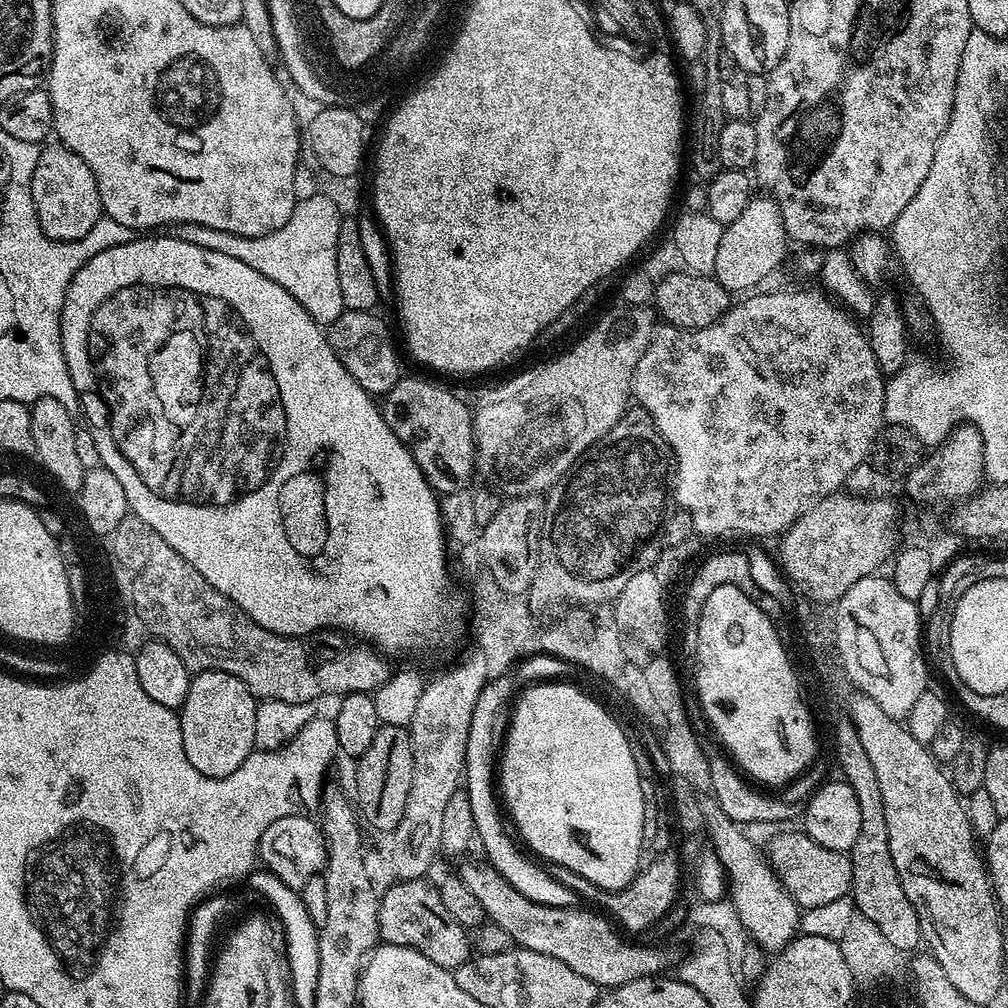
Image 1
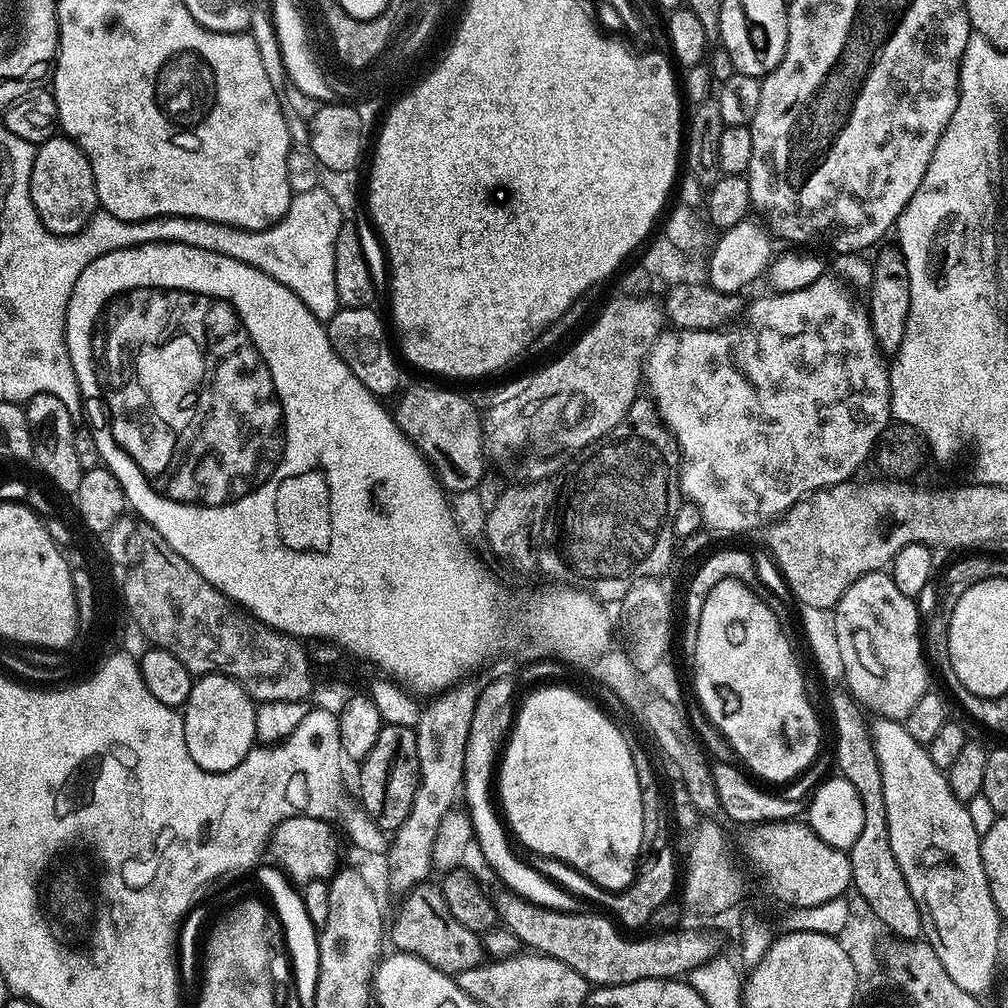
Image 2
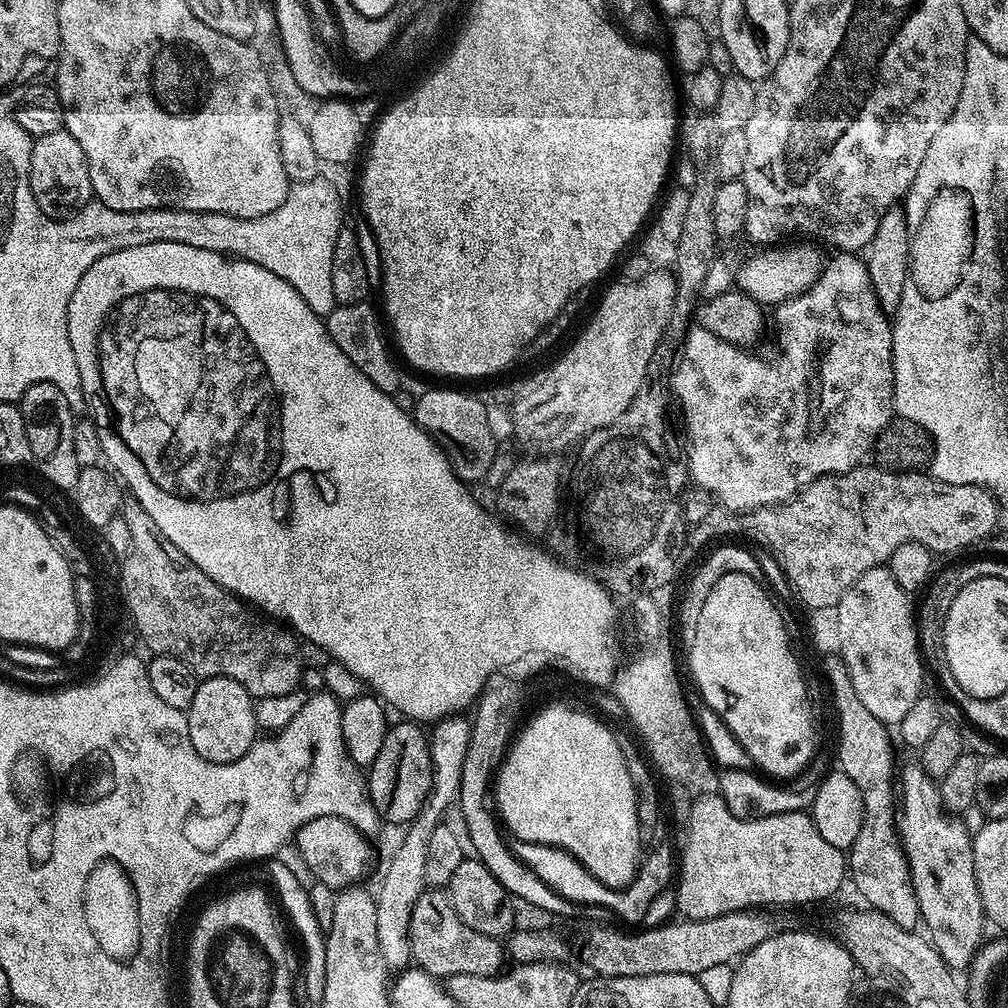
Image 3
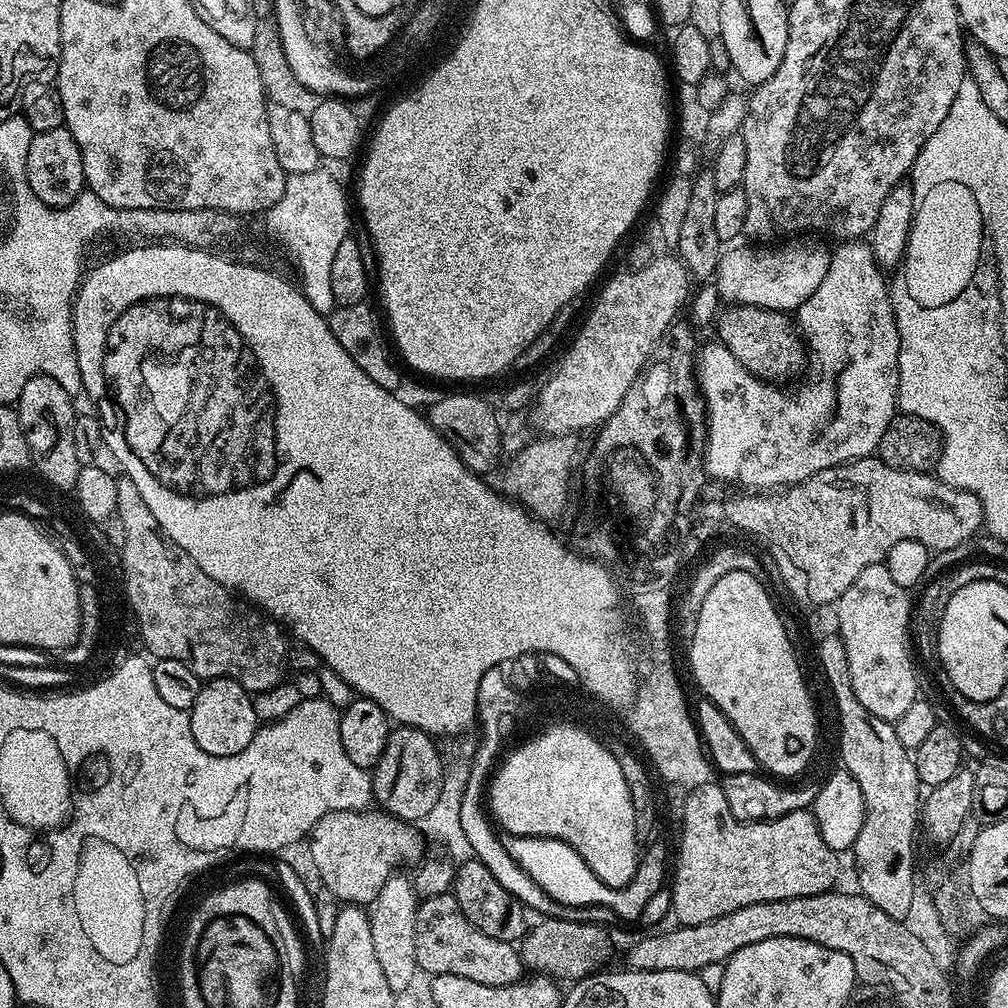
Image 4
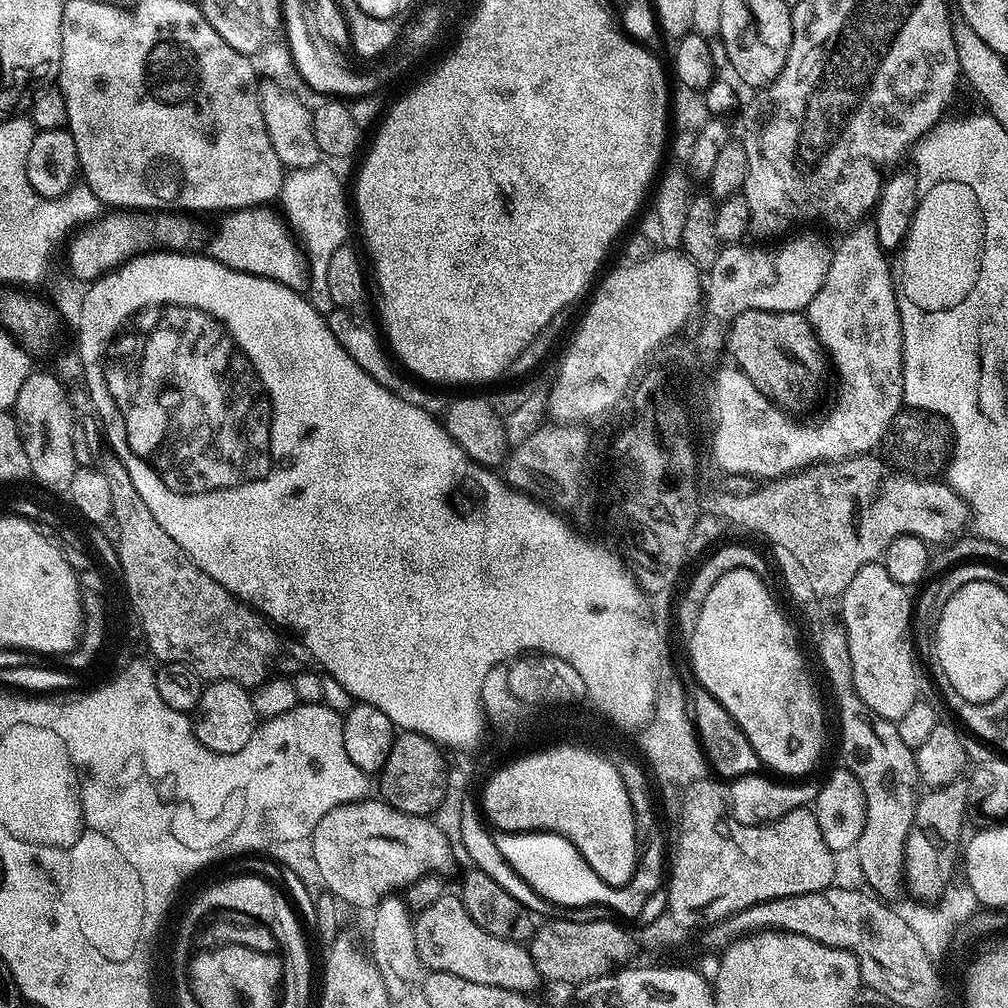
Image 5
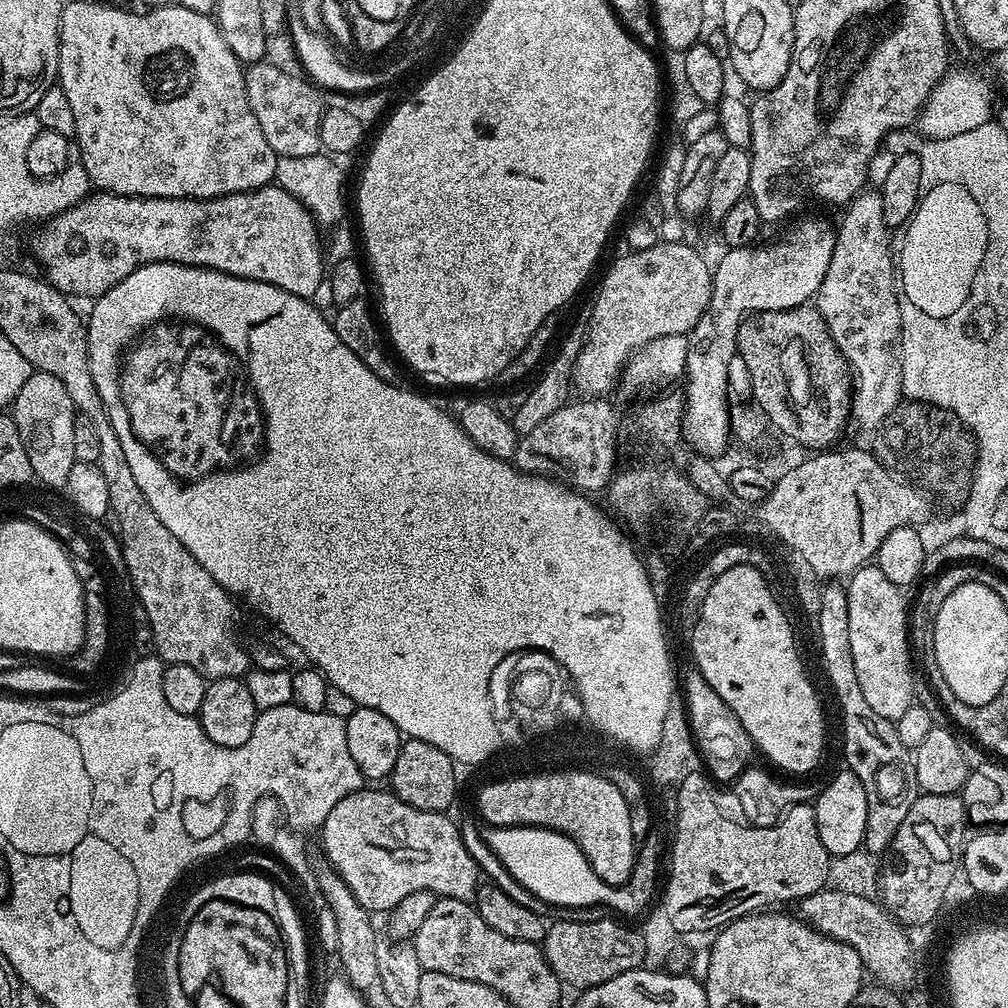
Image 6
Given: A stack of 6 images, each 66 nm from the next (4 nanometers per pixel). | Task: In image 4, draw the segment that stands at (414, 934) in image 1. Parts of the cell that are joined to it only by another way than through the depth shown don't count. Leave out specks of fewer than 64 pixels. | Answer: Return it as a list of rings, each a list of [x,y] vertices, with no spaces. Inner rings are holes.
[[[451,891],[419,901],[416,909],[414,950],[416,951],[417,969],[429,977],[438,974],[462,974],[462,978],[474,978],[474,982],[482,982],[486,986],[506,986],[518,983],[526,972],[517,945],[482,934],[482,930],[475,928],[466,918],[466,914],[462,914],[462,906],[458,906],[456,897]]]

